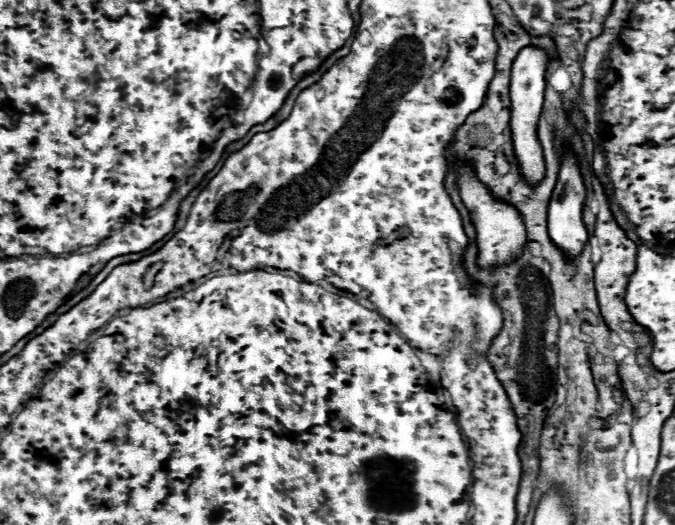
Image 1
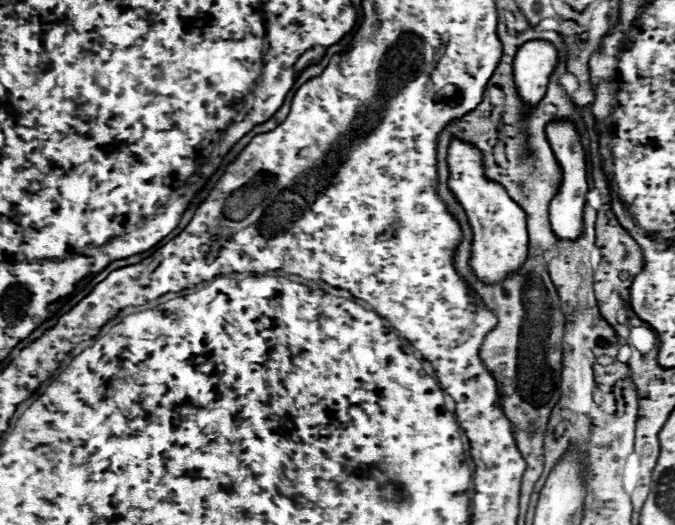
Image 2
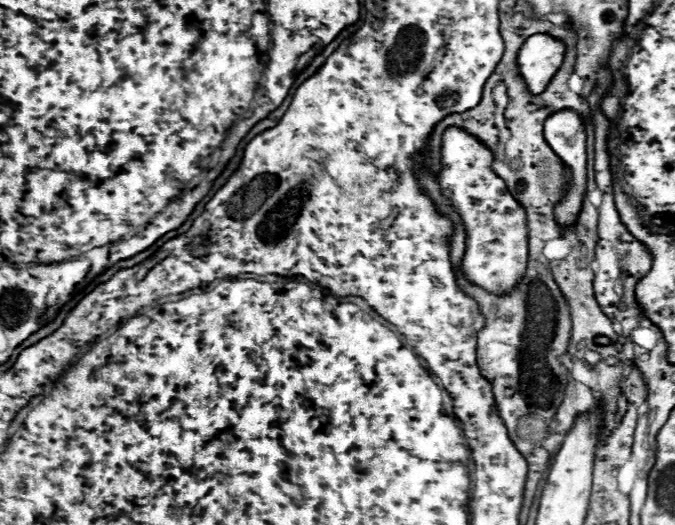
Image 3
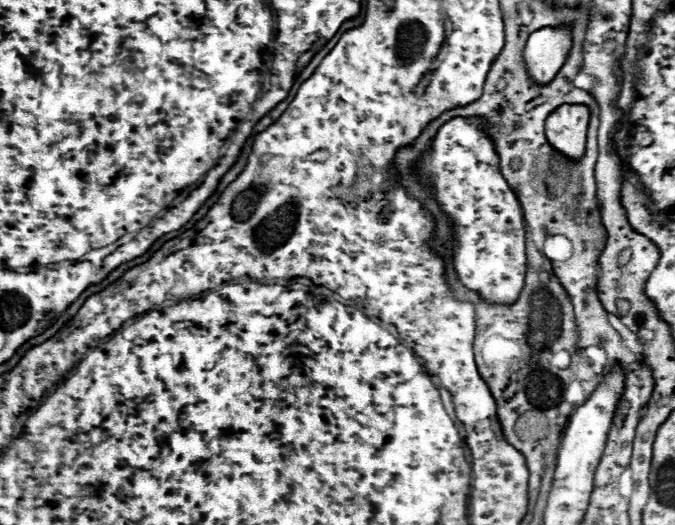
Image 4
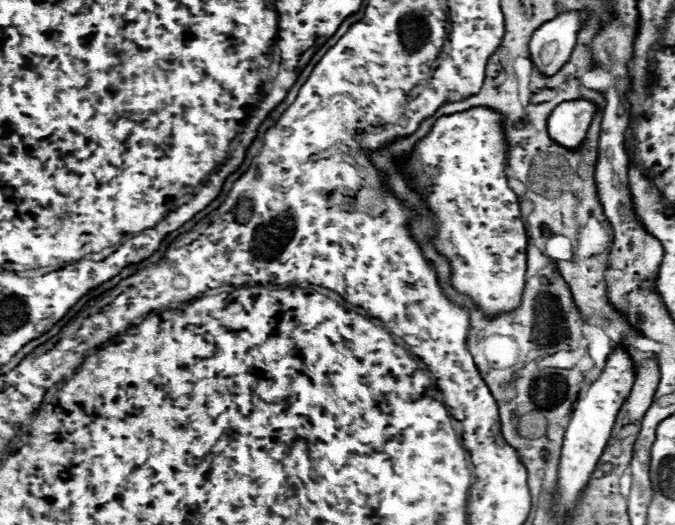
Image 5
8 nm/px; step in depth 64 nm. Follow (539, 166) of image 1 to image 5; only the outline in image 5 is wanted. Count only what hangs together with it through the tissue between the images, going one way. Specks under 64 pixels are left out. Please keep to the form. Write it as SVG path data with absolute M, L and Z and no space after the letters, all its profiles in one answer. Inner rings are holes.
M564 12L534 30L528 42L528 52L538 72L554 76L568 62L584 20L586 12Z

